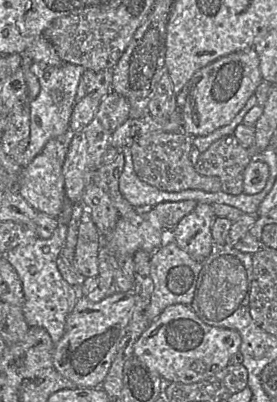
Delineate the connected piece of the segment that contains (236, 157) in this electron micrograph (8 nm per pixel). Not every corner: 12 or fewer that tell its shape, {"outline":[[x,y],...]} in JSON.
{"outline":[[231,134],[202,152],[195,170],[243,193],[249,150]]}

